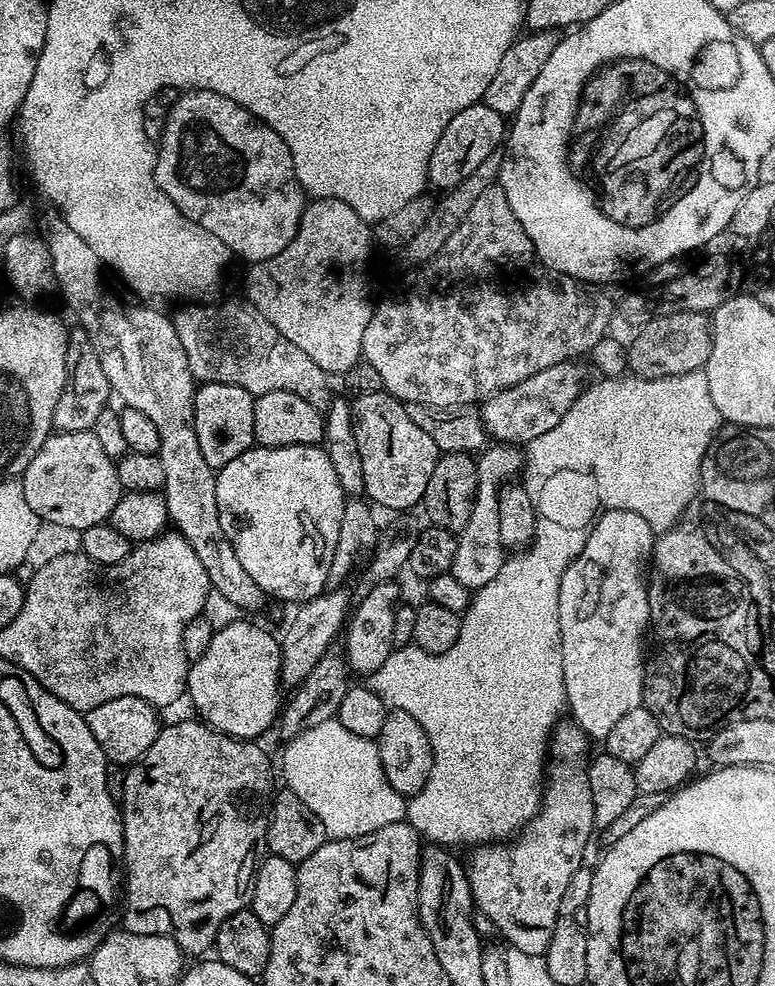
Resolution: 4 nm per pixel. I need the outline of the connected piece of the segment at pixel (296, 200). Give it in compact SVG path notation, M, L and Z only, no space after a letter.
M188 90L177 96L180 97L176 101L171 101L168 117L166 118L166 126L158 137L158 147L156 148L156 181L158 182L158 186L162 191L167 193L170 202L174 202L174 206L178 206L178 210L182 210L184 216L191 216L195 224L214 232L216 237L222 240L228 247L228 251L233 257L256 256L252 258L263 258L265 260L274 258L274 254L286 250L286 246L294 238L306 203L304 185L298 182L296 162L292 159L288 143L274 131L271 123L255 119L253 113L249 112L245 105L234 102L231 96L223 96L215 92L215 90L206 92Z

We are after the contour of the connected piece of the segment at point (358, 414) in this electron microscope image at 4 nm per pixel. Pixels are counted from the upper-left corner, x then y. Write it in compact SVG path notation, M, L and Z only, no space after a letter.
M387 392L359 394L351 401L354 437L362 458L365 488L363 495L384 508L412 508L426 494L426 482L434 474L441 451L421 427L410 420L405 405Z

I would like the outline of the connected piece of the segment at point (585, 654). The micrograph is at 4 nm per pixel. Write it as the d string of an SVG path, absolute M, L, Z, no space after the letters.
M604 510L596 517L596 522L592 526L586 538L586 546L570 562L570 566L562 574L560 579L560 589L558 590L558 618L560 619L560 649L562 650L562 674L564 675L564 698L567 711L572 711L571 719L581 730L593 741L602 742L606 734L610 734L610 729L629 710L641 707L644 699L644 666L646 663L646 633L650 628L648 618L648 586L646 583L646 572L640 569L640 564L649 563L652 546L654 543L654 533L651 526L642 518L642 514L634 514L630 510Z

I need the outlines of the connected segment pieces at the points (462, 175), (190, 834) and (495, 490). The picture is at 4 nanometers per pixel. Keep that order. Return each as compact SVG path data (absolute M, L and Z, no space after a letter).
M478 103L466 106L466 110L456 112L454 118L446 122L446 130L442 130L442 138L434 142L434 150L428 163L427 183L441 190L449 190L464 179L469 178L482 162L498 149L506 140L506 120L498 114L498 110L490 110L490 106Z
M191 718L192 720L180 720L177 724L165 723L160 729L158 738L154 738L154 746L150 746L150 750L146 750L146 754L142 754L142 758L134 764L127 765L125 771L125 796L122 801L122 819L124 822L124 854L122 857L122 863L124 863L124 872L122 868L122 876L128 879L128 893L123 893L122 896L122 908L124 904L124 924L123 927L127 931L133 932L134 934L146 934L146 935L166 935L169 936L177 943L179 948L184 954L196 956L192 958L200 958L205 955L204 952L213 947L216 943L216 935L218 934L218 926L222 926L222 922L226 922L226 918L230 918L230 914L234 914L238 910L242 910L246 907L246 889L249 887L249 877L244 877L244 871L248 868L248 860L255 861L256 847L265 843L268 834L268 816L272 812L272 797L274 795L274 787L272 788L272 768L274 772L274 760L271 760L262 749L259 748L259 743L251 740L239 740L233 736L227 736L217 730L217 728L211 728L209 724L201 722L199 719Z
M499 442L491 446L485 447L476 460L476 473L480 479L480 485L476 488L470 518L456 537L456 553L452 563L452 576L458 578L458 582L462 582L462 586L466 586L469 590L486 586L486 582L494 582L494 574L502 570L506 559L506 549L498 530L499 492L502 482L519 477L524 466L524 458L519 447Z

